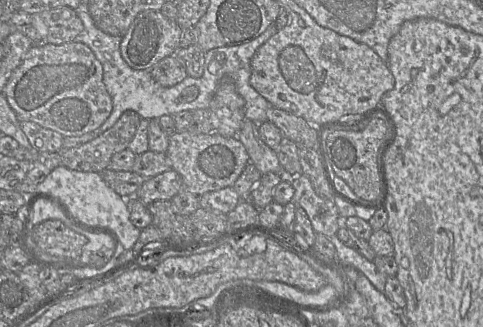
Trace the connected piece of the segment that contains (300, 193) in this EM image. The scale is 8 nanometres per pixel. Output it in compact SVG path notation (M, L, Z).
M306 175L290 178L295 190L292 201L305 210L315 233L334 236L342 225L335 201L320 197Z

